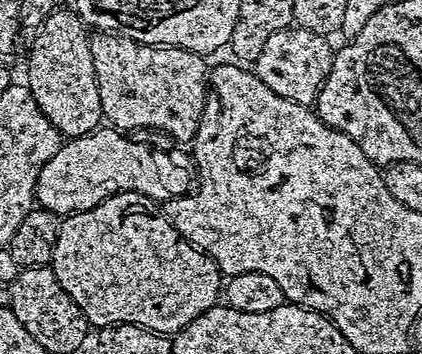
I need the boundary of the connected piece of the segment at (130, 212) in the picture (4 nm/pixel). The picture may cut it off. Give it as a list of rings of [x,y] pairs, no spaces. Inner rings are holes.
[[[116,193],[112,197],[108,197],[102,203],[98,203],[98,207],[90,207],[81,213],[74,213],[65,216],[59,222],[60,230],[57,233],[57,245],[54,247],[54,253],[50,268],[54,271],[54,275],[58,279],[58,283],[62,283],[62,291],[66,291],[66,295],[70,295],[70,299],[74,299],[74,303],[78,303],[78,307],[82,311],[82,315],[88,320],[89,326],[103,327],[106,325],[137,325],[143,329],[149,329],[155,333],[165,335],[175,335],[180,330],[185,329],[194,319],[198,319],[198,315],[202,315],[206,311],[213,309],[222,297],[222,274],[220,268],[214,263],[214,259],[210,259],[198,247],[194,247],[187,241],[170,223],[170,219],[164,214],[163,208],[157,202],[151,201],[146,195],[141,193]]]

